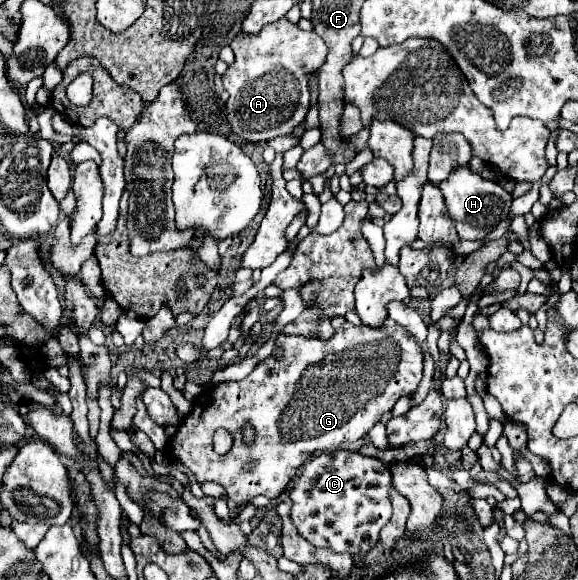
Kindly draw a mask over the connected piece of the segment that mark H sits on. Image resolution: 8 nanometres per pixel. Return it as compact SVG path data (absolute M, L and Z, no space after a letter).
M469 166L457 168L445 182L441 182L441 192L445 192L449 216L453 216L461 240L485 238L509 214L513 202L513 196L507 190L503 190L493 180L483 180L479 174L473 174Z

